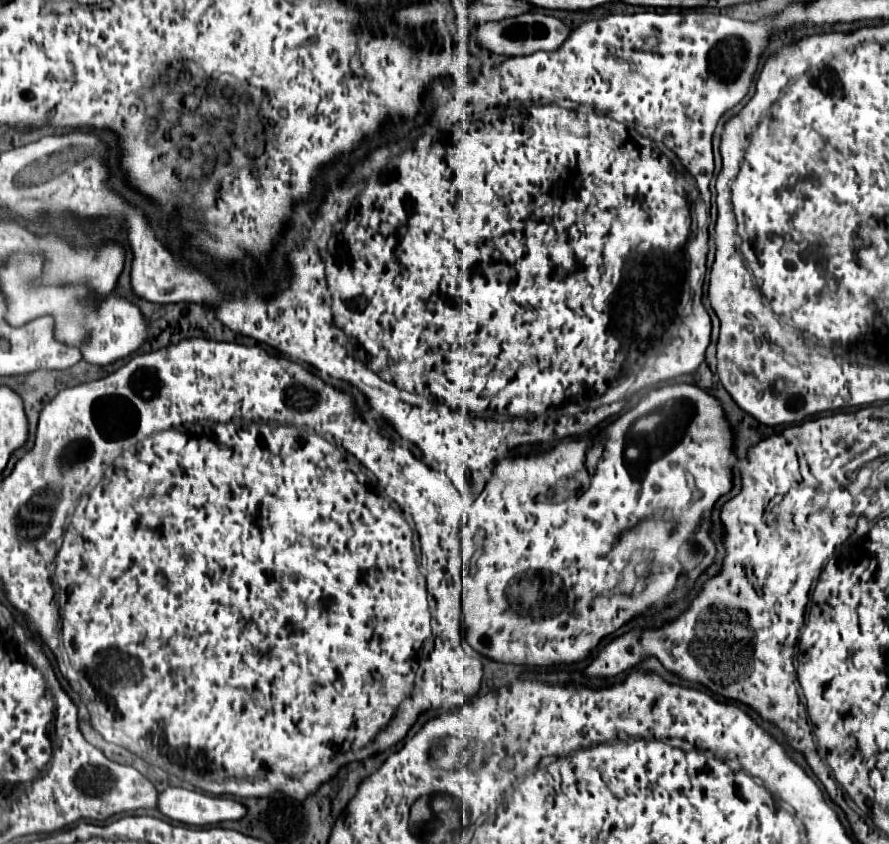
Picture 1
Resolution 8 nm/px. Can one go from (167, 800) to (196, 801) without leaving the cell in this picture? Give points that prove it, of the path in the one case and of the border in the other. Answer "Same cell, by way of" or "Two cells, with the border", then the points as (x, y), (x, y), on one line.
Same cell, by way of (182, 805)

